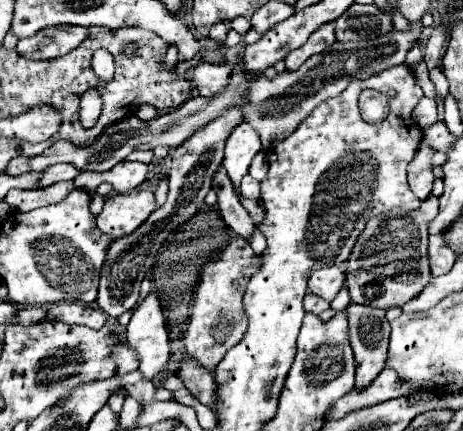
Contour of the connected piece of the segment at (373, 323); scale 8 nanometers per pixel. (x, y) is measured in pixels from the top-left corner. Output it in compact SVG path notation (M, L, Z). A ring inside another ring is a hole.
M350 302L344 310L348 318L348 338L356 358L356 386L366 388L366 384L370 384L370 380L374 380L374 376L378 376L378 372L384 368L386 352L388 352L390 322L384 318L384 310L378 310L372 306Z

